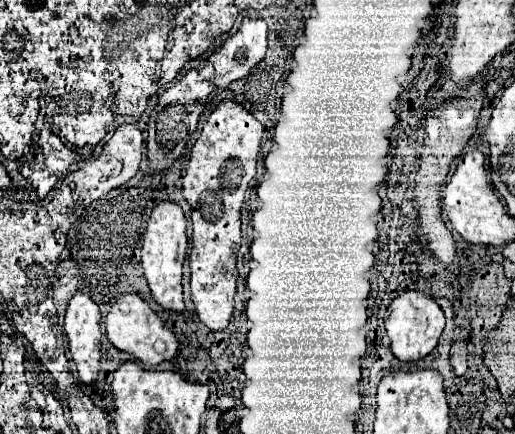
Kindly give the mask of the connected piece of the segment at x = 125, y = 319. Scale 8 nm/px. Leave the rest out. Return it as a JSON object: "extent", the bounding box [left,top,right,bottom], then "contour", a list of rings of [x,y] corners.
{"extent":[107,293,177,365],"contour":[[[129,293],[123,295],[109,311],[107,319],[107,337],[113,343],[115,349],[125,351],[139,359],[145,365],[159,365],[163,361],[169,361],[177,355],[177,339],[175,335],[165,327],[165,323],[153,313],[153,309],[143,301],[139,295]]]}

